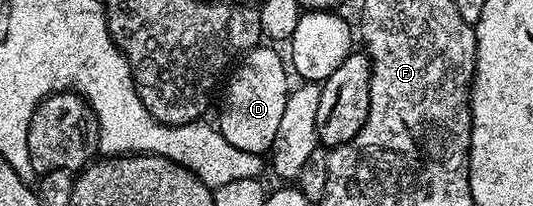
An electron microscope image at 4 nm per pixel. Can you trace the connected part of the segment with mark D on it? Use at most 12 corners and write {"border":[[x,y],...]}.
{"border":[[269,45],[230,74],[217,128],[266,154],[291,90]]}

